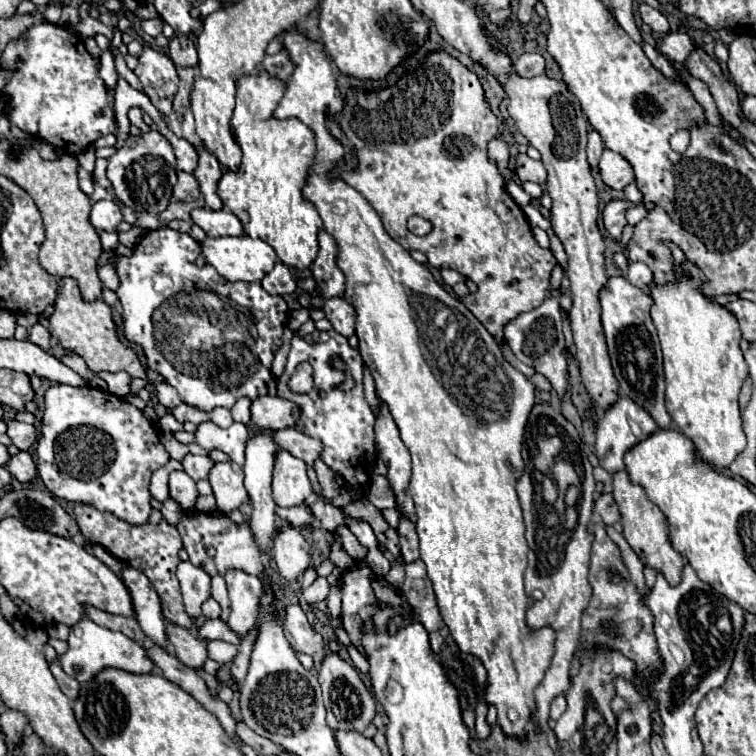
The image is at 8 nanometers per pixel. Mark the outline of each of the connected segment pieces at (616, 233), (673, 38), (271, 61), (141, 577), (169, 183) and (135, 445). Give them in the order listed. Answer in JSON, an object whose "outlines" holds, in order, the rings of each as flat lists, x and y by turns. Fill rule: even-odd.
{"outlines":[[[613,200,605,206,603,210,603,226,605,230,609,232,611,240,619,240,621,238,621,230,623,226,627,224,625,220,625,210,629,208,631,204,625,202,625,200]],[[671,32,671,34,665,34,657,42,657,46,659,46,659,52,663,52,673,64,679,64,685,68,685,58,693,54,693,46,697,44,683,32]],[[279,50,275,56,265,56,259,68,263,72,267,72,269,76,273,76,277,80,283,80,283,82,293,72,293,64,291,64,291,60,289,60,289,56,287,56,285,50]],[[121,562,121,574,119,576,131,594,135,618,137,618,139,626,143,628,145,636,149,640,153,640,155,644,165,648,165,644,167,644,165,620,161,614,161,602,159,602,155,588,151,586,151,582,147,580,147,576,143,572,139,572,131,566,125,566,125,562]],[[157,130,141,132,139,136,129,134,117,154,109,158,107,178,111,180,115,194,123,204,135,208,137,212,149,212,157,216,171,202,171,188,177,182,173,148]],[[53,384,45,392,45,412,41,418,41,436,37,440,37,470,53,496,69,502,93,504,129,524,145,524,151,512,151,474,167,462,169,454,159,442,159,434,153,424,149,424,141,410,127,404,123,398,91,386,73,388,67,384]]]}

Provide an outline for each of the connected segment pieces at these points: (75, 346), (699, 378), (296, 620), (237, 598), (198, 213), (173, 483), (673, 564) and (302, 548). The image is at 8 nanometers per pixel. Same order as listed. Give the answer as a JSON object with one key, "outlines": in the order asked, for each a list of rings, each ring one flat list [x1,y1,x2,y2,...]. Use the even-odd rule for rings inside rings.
{"outlines":[[[73,278,59,280,55,312,49,318,49,334,59,340,59,344,63,346,65,352,81,356,87,362,91,372,125,370,127,374,131,374,131,378,145,378,145,368,137,360,135,352,117,340,115,324,111,318,111,308,103,300,95,300,93,304,83,302,77,282]],[[673,244,669,246,671,246,675,262,683,264,683,268,689,270,689,276,679,284,667,284,663,288,651,286,651,292,653,292,651,298,655,302,651,308,651,318,659,330,659,342,661,342,663,364,665,364,665,384,667,384,665,406,677,430,693,440,697,458,701,462,711,464,715,470,725,470,733,462,733,458,737,458,737,454,745,450,745,432,743,432,743,420,741,420,737,396,749,370,739,348,741,332,739,332,739,324,735,316,729,310,725,310,723,306,715,302,709,302,709,298,705,298,697,290,705,282,701,270,685,262,685,256,679,248,675,248]],[[289,604,285,608,285,632,289,636,291,646,297,652,307,652,307,654,315,656,315,668,319,668,319,664,325,656,323,638,317,632,313,632,313,628,299,604]],[[231,570,225,574,225,582,231,600,231,616,227,626,243,640,257,622,257,604,259,596,263,594,261,578,241,570]],[[195,208,191,210,191,220,203,228,203,232,211,238,219,236,243,236,243,226,239,218,229,210,209,210]],[[171,472,169,474,169,496,183,508,183,510,191,510,195,506,195,500,199,496,195,482,183,472]],[[627,472,613,474,613,498,621,512,623,538,627,540,627,544,639,556,643,566,649,566,655,572,665,574,665,580,677,586,677,582,681,582,681,566,685,566,685,560,679,552,673,550,669,542,669,532,667,532,667,522,665,522,663,512,645,496,645,490,641,486,629,482]],[[283,522,281,530,275,534,271,552,281,576,287,580,297,580,307,570,311,560,307,538,301,536,301,532,289,522]]]}

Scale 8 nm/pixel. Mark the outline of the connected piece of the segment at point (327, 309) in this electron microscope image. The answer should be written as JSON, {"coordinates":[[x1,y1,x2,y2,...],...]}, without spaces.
{"coordinates":[[341,296,325,300,323,312,325,312,325,318,333,324,333,328,341,336,349,338,349,336,355,334,355,312]]}

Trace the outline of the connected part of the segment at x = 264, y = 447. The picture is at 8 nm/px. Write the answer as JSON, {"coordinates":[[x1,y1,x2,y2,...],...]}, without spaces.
{"coordinates":[[261,432,251,436,247,450,245,450,245,488,249,492,249,500,253,506,253,512,249,514,249,528,253,530,253,540,257,542,257,546,261,546,261,550,269,550,271,544,271,536,275,532,275,524,277,524,277,516,275,516,275,502,271,496,271,472,273,472,273,462,275,462,275,454,277,454,277,444,273,442,273,432]]}

